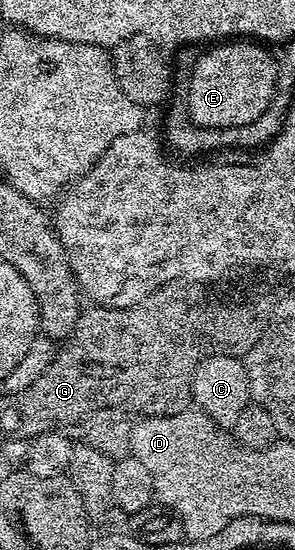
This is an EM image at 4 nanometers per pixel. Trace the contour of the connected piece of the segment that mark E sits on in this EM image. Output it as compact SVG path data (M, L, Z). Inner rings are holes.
M220 42L209 48L212 49L193 64L192 75L188 77L188 113L192 115L192 123L200 130L215 130L232 129L234 126L246 126L246 122L254 122L254 118L270 106L270 98L278 87L277 61L272 61L271 54L264 49L267 47L256 42Z

